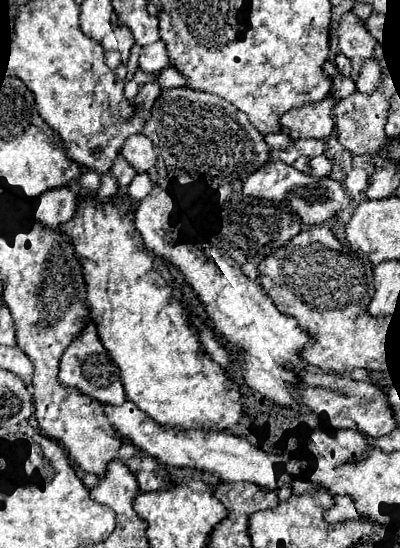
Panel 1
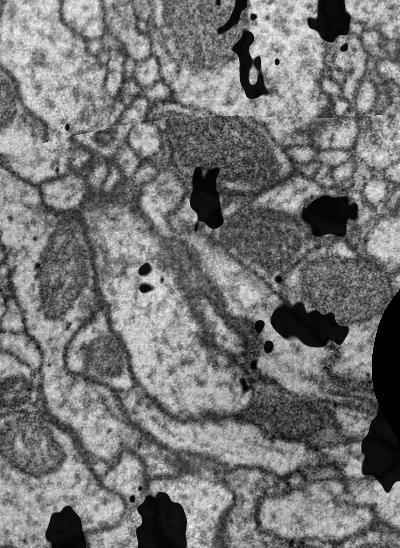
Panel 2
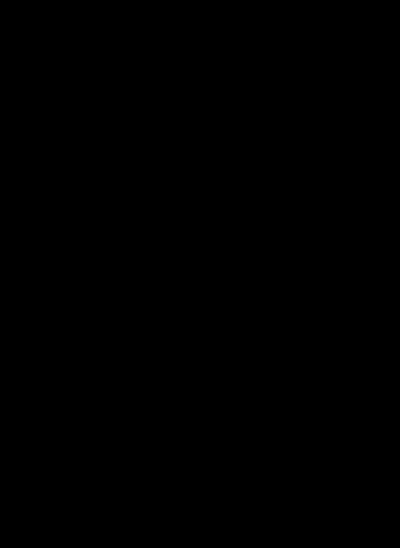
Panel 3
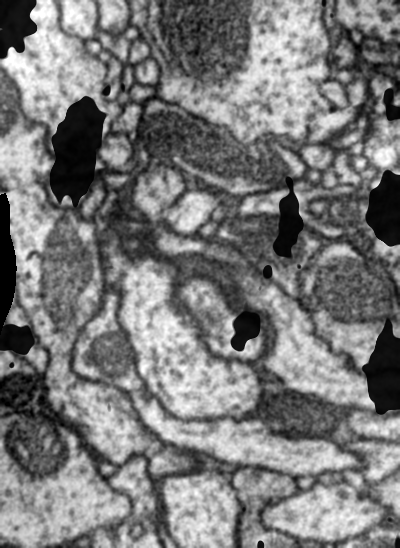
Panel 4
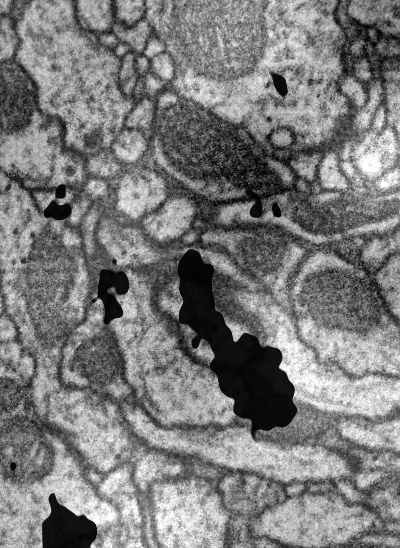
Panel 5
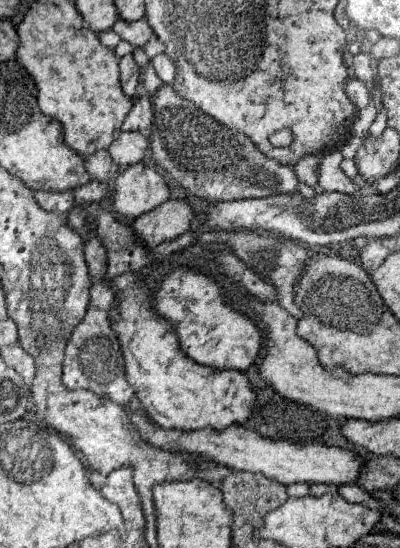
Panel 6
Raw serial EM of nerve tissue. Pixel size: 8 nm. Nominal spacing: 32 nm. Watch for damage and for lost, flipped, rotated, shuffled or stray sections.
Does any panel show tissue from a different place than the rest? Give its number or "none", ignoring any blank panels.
none

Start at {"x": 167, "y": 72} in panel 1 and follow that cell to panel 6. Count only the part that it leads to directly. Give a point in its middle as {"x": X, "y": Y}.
{"x": 151, "y": 81}

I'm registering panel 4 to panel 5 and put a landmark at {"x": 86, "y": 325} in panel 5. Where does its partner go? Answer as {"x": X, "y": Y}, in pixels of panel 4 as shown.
{"x": 101, "y": 319}

